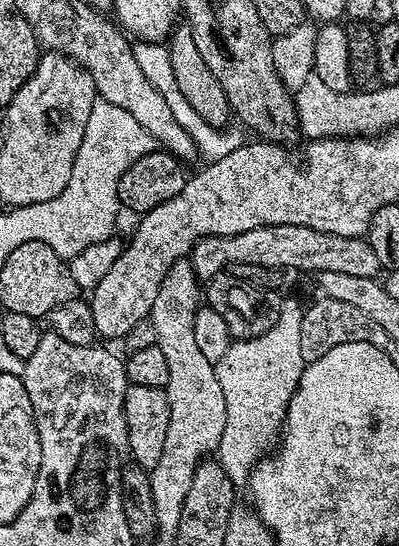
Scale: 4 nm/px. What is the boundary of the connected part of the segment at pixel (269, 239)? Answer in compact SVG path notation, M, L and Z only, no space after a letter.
M265 225L244 231L240 235L206 237L196 243L188 260L199 279L212 278L235 265L276 267L287 271L299 269L300 272L311 275L340 271L343 275L372 278L377 278L382 269L380 259L376 259L376 251L372 251L366 237L328 235L324 231L314 231L312 227L303 225Z

